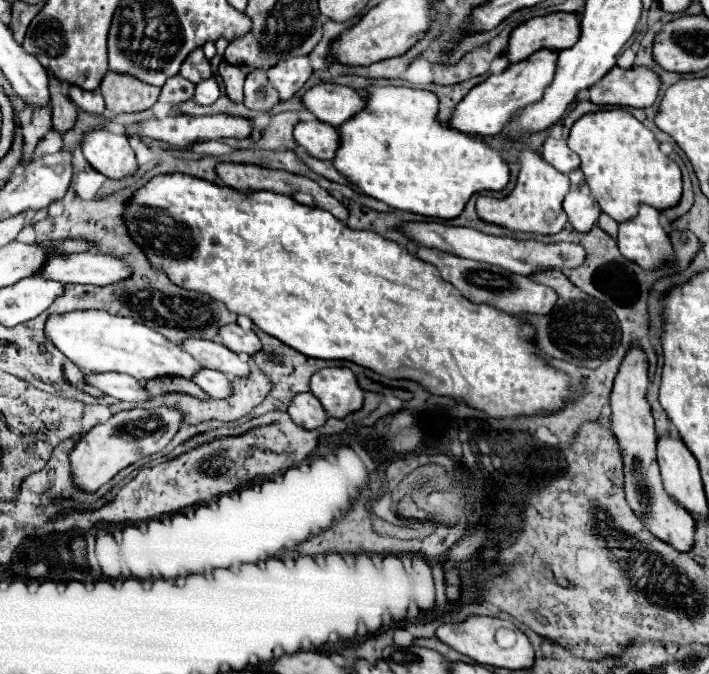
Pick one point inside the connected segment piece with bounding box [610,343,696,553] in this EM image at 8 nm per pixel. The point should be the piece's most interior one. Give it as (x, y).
(632, 424)

